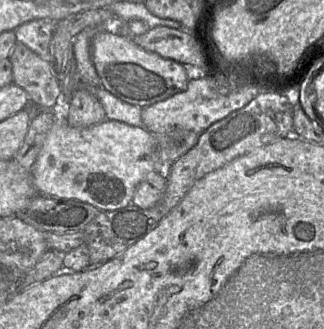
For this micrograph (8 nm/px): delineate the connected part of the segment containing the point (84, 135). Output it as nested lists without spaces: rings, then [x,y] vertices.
[[[58,111],[58,119],[53,124],[51,129],[48,131],[40,152],[36,158],[34,165],[30,170],[32,184],[35,187],[38,194],[45,195],[48,197],[54,197],[61,200],[77,200],[87,204],[90,204],[101,211],[114,211],[130,204],[133,204],[132,200],[134,197],[135,189],[137,185],[152,171],[161,171],[168,174],[169,167],[161,168],[158,163],[158,153],[155,148],[155,142],[153,134],[148,132],[145,128],[135,127],[126,123],[108,120],[85,128],[76,128],[69,126],[65,120],[60,116]]]

